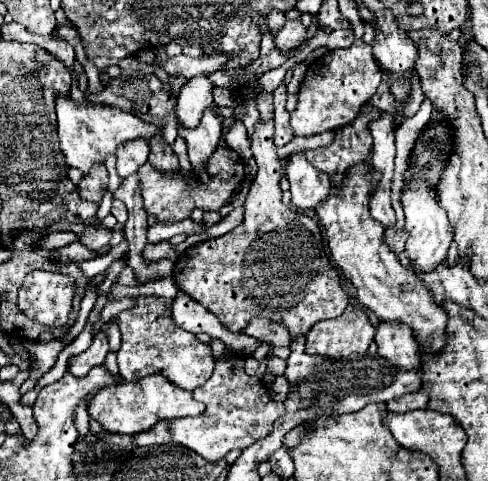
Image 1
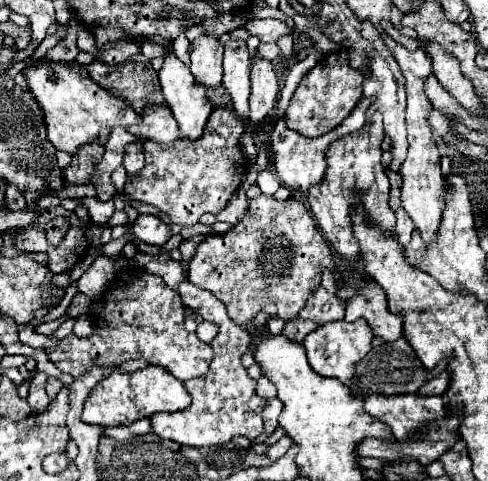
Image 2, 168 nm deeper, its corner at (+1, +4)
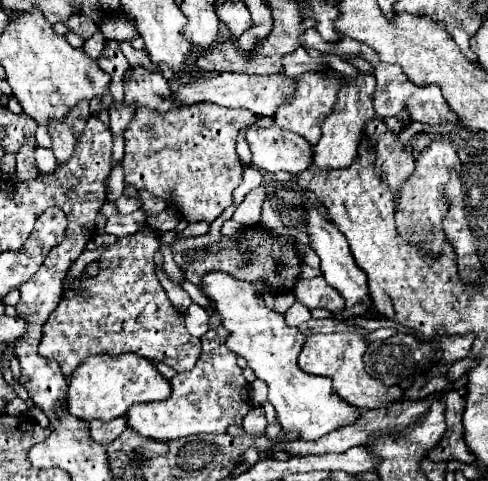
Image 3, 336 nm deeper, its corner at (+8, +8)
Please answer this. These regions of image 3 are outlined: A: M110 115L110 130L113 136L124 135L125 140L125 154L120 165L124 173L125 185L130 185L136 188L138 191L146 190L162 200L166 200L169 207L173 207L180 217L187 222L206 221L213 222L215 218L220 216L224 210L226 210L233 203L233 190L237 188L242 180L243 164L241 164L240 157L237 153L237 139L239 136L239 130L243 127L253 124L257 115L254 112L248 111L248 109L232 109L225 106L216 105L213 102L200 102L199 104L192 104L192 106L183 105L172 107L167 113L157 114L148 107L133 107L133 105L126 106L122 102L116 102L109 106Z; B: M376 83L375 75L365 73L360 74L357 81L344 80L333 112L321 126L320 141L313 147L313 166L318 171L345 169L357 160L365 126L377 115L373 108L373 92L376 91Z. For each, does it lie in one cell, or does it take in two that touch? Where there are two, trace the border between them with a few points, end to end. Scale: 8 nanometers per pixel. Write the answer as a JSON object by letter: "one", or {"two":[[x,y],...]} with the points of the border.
{"A":{"two":[[135,107],[131,120],[123,134]]},"B":"one"}

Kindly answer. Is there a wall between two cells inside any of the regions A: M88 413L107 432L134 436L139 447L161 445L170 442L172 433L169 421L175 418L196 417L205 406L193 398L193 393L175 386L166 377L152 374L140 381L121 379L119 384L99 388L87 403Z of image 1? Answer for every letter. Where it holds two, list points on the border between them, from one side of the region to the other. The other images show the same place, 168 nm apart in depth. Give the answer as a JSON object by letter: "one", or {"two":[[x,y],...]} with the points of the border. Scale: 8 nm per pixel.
{"A":{"two":[[168,421],[159,420],[145,431],[133,435]]}}

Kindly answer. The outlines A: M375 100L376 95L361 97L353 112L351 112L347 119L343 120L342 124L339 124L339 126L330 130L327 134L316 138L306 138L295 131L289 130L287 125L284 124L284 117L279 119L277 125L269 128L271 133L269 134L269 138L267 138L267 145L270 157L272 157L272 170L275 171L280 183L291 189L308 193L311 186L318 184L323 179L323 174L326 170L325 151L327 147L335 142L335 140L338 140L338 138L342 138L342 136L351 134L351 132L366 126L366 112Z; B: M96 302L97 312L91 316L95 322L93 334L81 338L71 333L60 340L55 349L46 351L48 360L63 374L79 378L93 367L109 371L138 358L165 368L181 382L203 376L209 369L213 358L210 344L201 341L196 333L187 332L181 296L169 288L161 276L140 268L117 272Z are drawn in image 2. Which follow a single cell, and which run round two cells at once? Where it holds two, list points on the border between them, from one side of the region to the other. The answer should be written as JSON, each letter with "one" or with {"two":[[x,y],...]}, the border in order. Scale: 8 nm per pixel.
{"A":"one","B":"one"}

